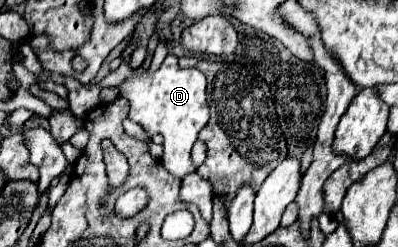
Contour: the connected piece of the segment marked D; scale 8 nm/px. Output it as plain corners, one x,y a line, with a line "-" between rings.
168,55
156,73
138,73
120,85
120,95
130,103
130,119
144,127
144,131
154,137
160,133
164,137
164,167
178,179
192,173
190,149
198,139
200,129
208,123
206,105
206,77
198,69
180,69
178,59

